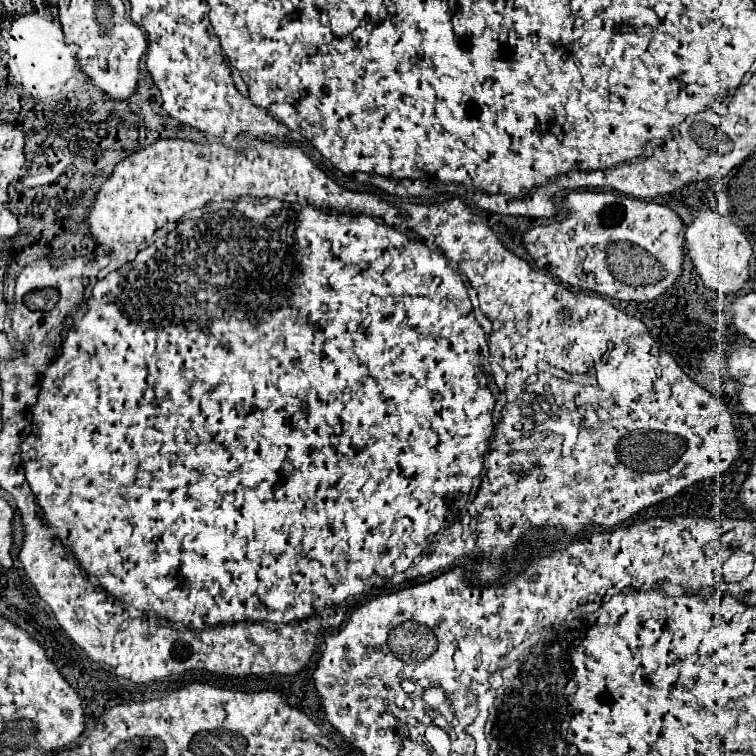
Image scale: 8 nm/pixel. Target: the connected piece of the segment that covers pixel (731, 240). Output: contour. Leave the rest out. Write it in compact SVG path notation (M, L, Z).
M701 208L685 228L685 244L689 258L703 278L705 286L717 294L737 294L739 288L749 280L749 260L753 248L743 230L733 220L717 214L711 208Z

